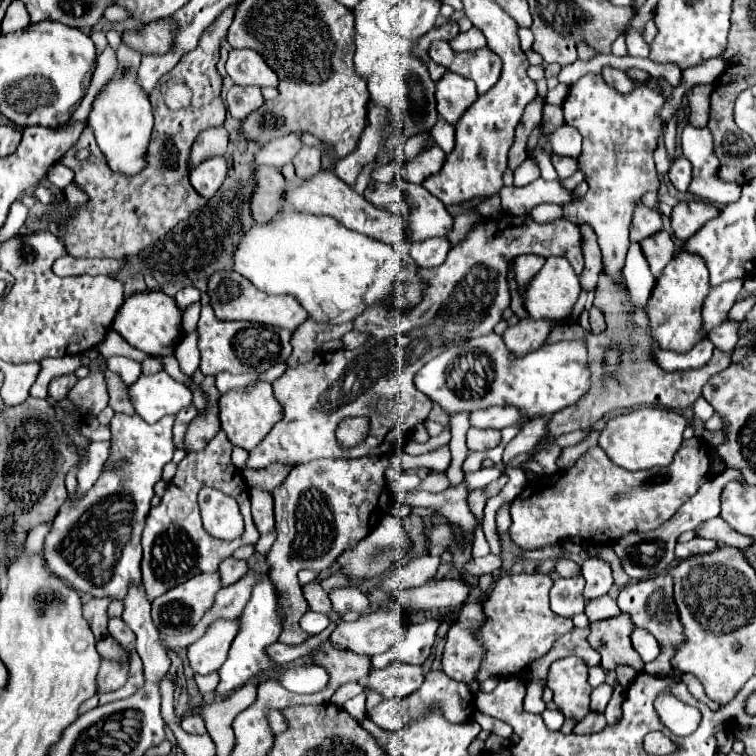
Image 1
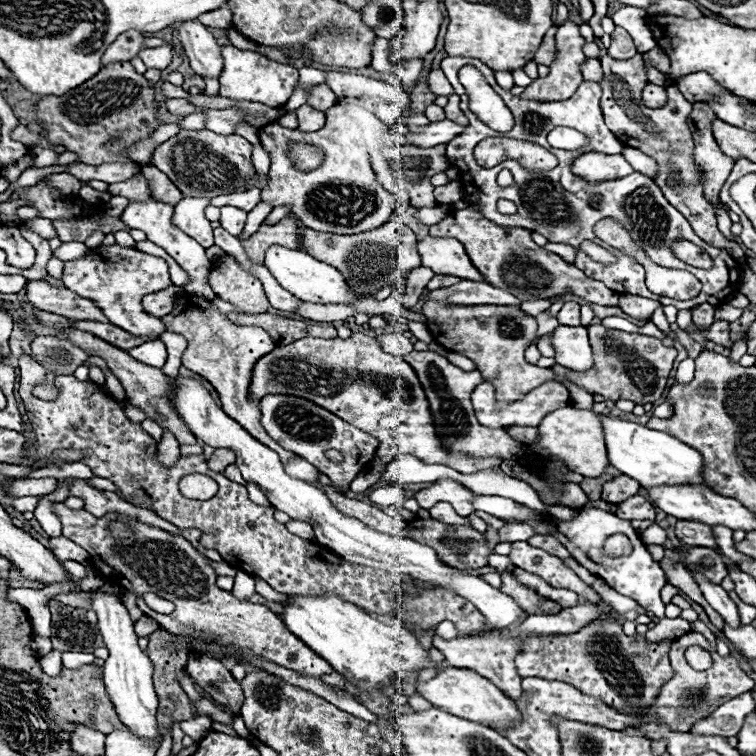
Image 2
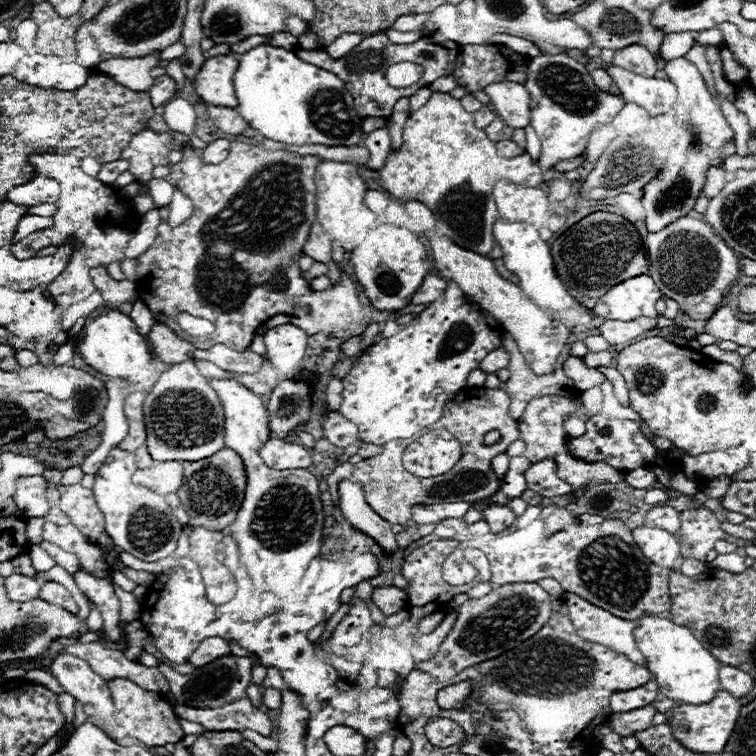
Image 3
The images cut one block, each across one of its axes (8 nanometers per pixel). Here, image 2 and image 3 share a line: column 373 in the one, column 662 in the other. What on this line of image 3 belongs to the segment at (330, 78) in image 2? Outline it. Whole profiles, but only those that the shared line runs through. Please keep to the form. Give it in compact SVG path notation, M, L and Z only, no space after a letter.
M614 64L606 66L604 70L612 76L626 102L640 104L652 116L668 112L676 102L676 86L670 80L644 78Z

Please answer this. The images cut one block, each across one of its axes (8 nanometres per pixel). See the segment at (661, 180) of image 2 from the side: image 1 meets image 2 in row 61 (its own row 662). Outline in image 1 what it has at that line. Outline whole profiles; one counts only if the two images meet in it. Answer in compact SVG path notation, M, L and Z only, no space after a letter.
M626 614L590 624L588 642L596 652L600 652L604 670L614 670L616 664L630 664L638 672L642 672L644 662L630 644L632 630L634 624Z

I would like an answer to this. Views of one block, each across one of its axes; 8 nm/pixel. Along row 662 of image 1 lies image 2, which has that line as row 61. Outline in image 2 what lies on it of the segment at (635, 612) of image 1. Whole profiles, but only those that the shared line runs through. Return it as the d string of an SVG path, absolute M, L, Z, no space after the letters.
M652 48L648 54L644 54L644 60L648 60L656 70L670 74L670 58L660 48Z

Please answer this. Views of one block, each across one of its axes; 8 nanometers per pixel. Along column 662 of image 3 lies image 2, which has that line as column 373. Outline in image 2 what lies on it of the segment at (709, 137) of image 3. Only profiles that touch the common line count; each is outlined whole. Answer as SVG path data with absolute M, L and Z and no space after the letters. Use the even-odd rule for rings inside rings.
M336 104L326 110L326 124L316 132L288 130L282 128L278 122L272 122L260 128L258 136L272 158L272 180L260 192L260 200L272 206L290 206L292 216L298 218L304 226L330 234L358 234L382 226L400 204L396 196L376 180L376 174L370 164L368 146L350 144L350 116L346 116L342 104ZM288 142L312 142L314 146L320 146L326 154L324 162L310 172L296 170L286 158ZM310 174L320 174L320 206L318 180L310 178Z

